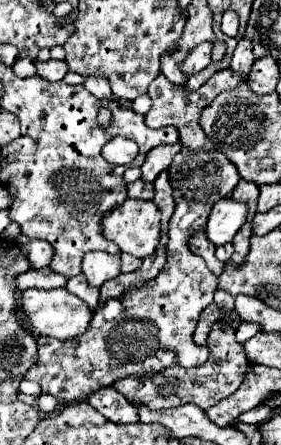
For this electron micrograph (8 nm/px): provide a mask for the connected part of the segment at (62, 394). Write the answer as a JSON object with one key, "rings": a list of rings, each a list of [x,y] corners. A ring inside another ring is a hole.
{"rings":[[[225,69],[217,71],[197,91],[187,91],[183,85],[175,85],[163,75],[157,75],[149,85],[153,105],[145,115],[145,125],[153,129],[173,125],[179,131],[179,141],[183,145],[181,153],[173,157],[173,163],[167,169],[175,197],[175,213],[169,221],[167,263],[155,279],[125,291],[121,299],[101,305],[93,313],[85,333],[67,341],[49,337],[37,339],[39,363],[27,371],[25,379],[37,381],[43,393],[57,397],[59,405],[83,401],[93,391],[109,387],[123,377],[147,377],[161,373],[171,365],[197,367],[207,361],[209,349],[195,345],[191,335],[197,327],[199,313],[213,303],[217,277],[207,269],[201,257],[189,251],[189,239],[207,225],[207,217],[215,201],[233,191],[239,181],[239,173],[235,165],[213,149],[213,143],[199,127],[199,113],[221,91],[233,89],[239,83],[241,77],[233,77],[233,73]]]}

